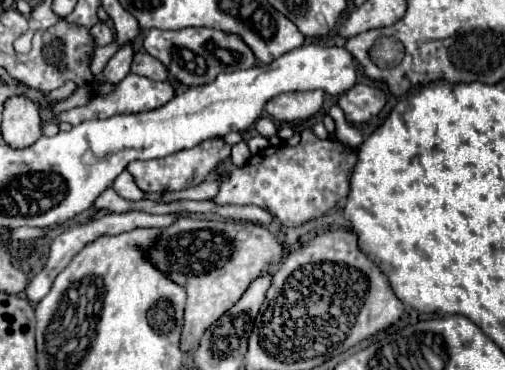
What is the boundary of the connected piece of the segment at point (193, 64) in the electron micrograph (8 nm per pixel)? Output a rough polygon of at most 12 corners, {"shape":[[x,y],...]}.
{"shape":[[147,30],[171,84],[199,86],[257,64],[237,34]]}

